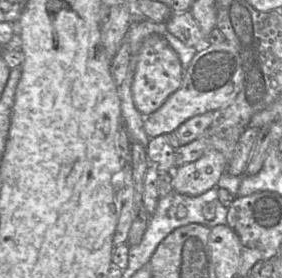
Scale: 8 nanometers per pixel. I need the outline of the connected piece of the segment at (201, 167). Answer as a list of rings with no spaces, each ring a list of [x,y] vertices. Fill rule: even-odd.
[[[208,150],[196,161],[176,168],[172,173],[172,186],[181,194],[201,195],[216,186],[227,165],[222,153]]]

